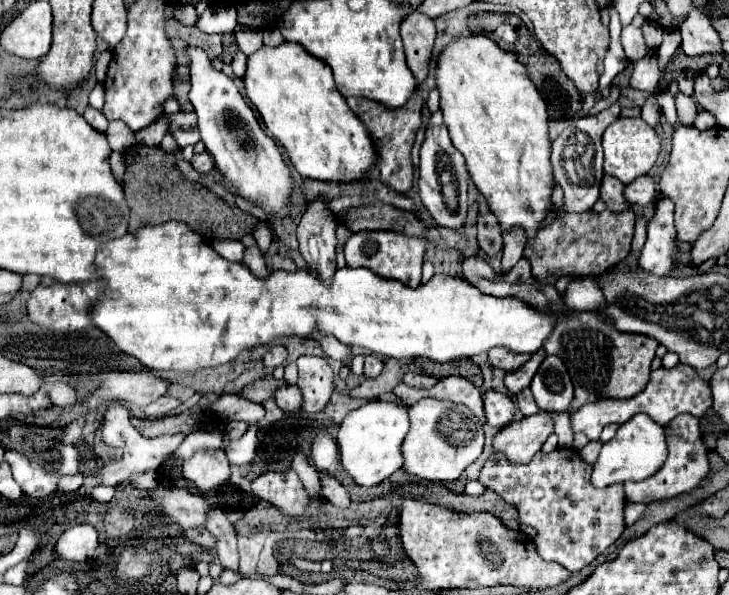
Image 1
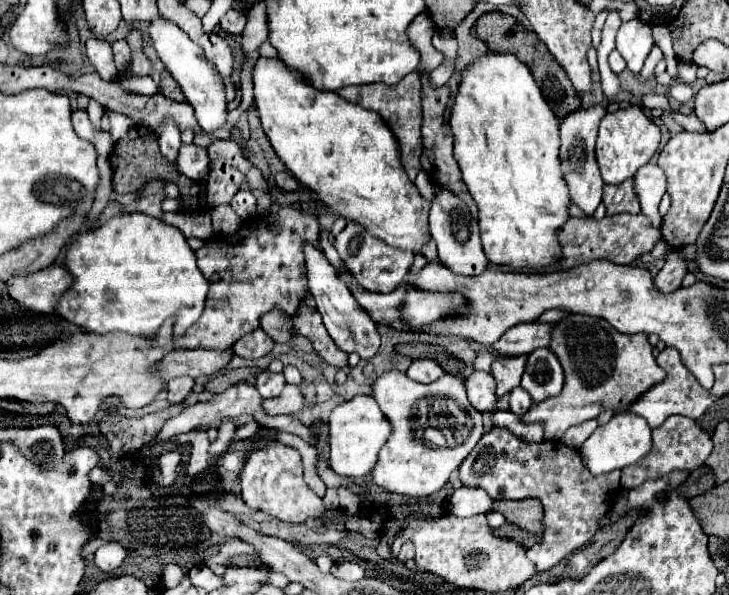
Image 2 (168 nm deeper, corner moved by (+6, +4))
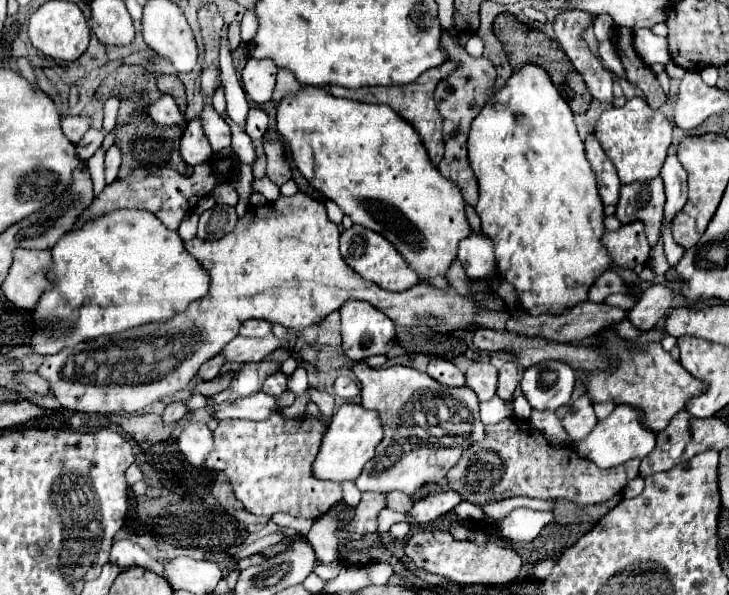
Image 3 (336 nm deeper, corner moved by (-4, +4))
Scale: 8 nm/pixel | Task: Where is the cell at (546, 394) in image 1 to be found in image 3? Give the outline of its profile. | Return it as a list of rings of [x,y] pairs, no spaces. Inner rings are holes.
[[[556,360],[540,362],[522,376],[522,392],[534,410],[558,410],[568,404],[576,384],[574,370]]]

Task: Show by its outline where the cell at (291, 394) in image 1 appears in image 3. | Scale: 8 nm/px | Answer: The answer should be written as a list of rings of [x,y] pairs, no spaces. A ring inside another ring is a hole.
[[[276,372],[276,374],[266,378],[266,382],[262,386],[262,392],[270,394],[270,396],[280,396],[286,390],[286,382],[288,382],[288,378],[282,372]]]

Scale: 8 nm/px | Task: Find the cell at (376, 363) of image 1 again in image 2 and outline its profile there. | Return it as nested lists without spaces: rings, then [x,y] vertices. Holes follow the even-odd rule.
[[[304,244],[304,258],[306,258],[306,278],[308,278],[308,288],[310,288],[310,296],[316,302],[318,312],[322,314],[324,326],[328,330],[328,334],[332,336],[332,340],[336,342],[338,348],[342,348],[344,352],[356,352],[360,358],[370,360],[380,346],[380,336],[376,332],[376,324],[372,322],[372,318],[368,314],[364,314],[364,310],[360,308],[360,304],[352,298],[350,290],[344,286],[344,282],[338,278],[336,268],[326,260],[324,250],[320,246],[314,244]]]

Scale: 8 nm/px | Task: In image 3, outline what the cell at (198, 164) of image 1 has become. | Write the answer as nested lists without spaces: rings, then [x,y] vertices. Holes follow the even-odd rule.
[[[194,116],[192,120],[188,120],[182,138],[180,138],[180,156],[184,158],[186,164],[196,166],[204,160],[208,160],[212,156],[212,148],[208,138],[204,136],[202,124],[200,124],[200,116]]]

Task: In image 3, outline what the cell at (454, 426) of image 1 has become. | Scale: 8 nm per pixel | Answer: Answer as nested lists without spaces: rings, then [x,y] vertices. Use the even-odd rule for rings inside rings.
[[[356,362],[352,370],[362,386],[364,408],[376,410],[384,428],[384,438],[376,446],[374,458],[356,478],[356,486],[362,492],[402,490],[414,494],[428,482],[440,482],[462,452],[484,438],[478,398],[470,388],[444,386],[426,372],[408,366],[370,368],[364,362]]]

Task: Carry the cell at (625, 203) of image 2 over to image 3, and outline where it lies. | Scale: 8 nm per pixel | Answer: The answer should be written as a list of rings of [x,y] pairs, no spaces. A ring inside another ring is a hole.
[[[652,178],[644,182],[624,184],[620,192],[620,202],[616,204],[616,218],[622,224],[644,222],[648,242],[658,242],[660,224],[664,210],[664,184],[662,178]]]

